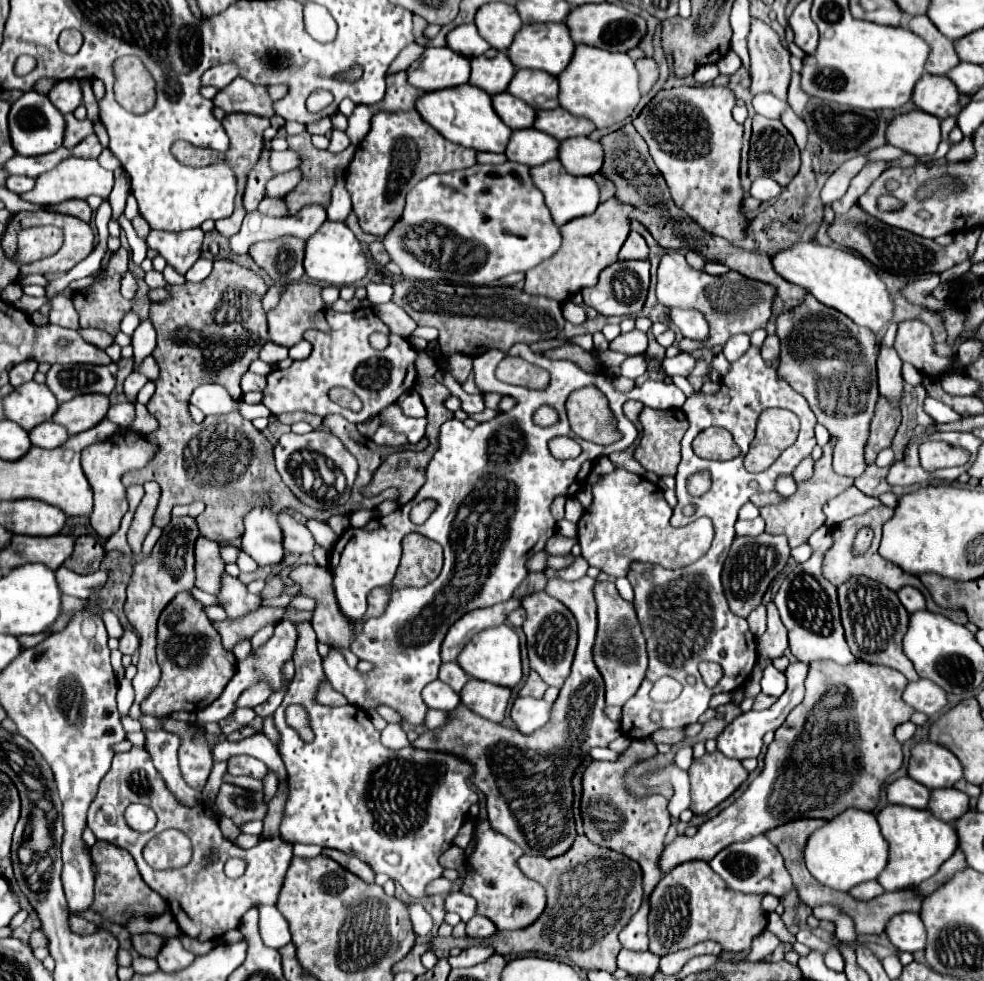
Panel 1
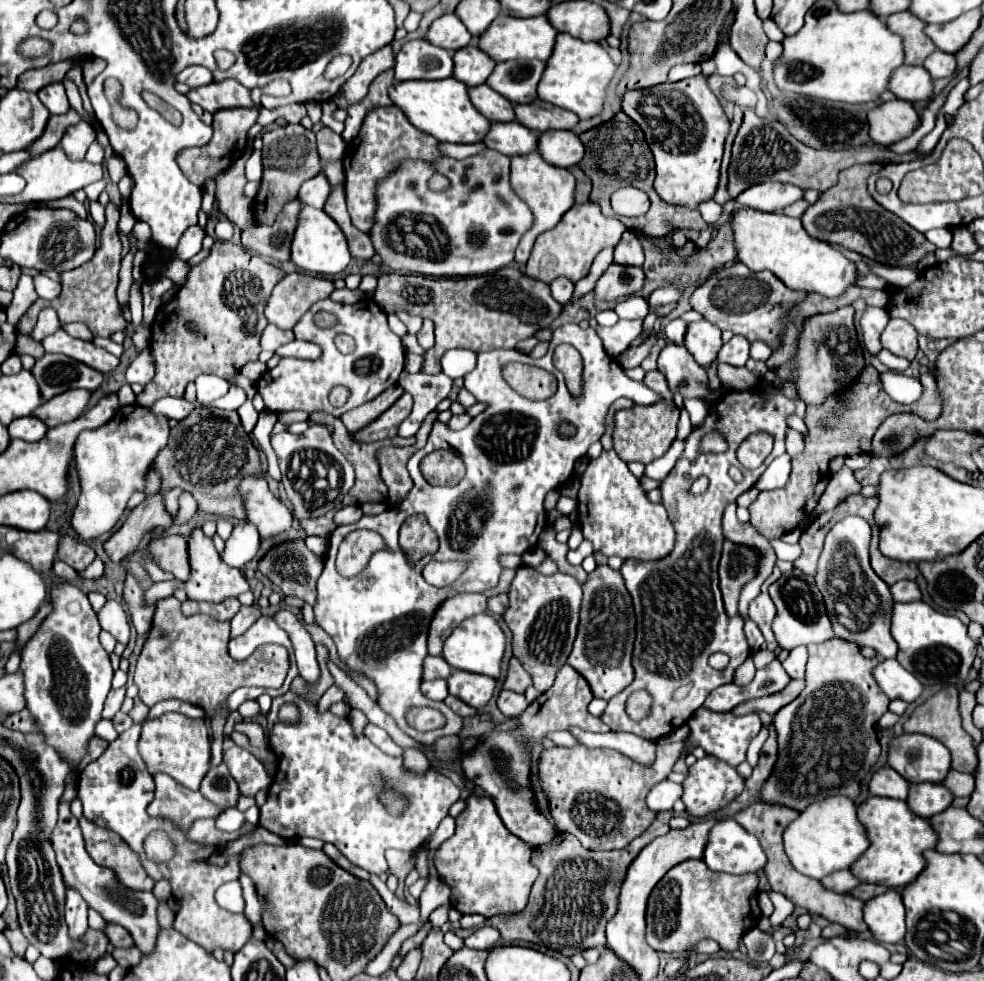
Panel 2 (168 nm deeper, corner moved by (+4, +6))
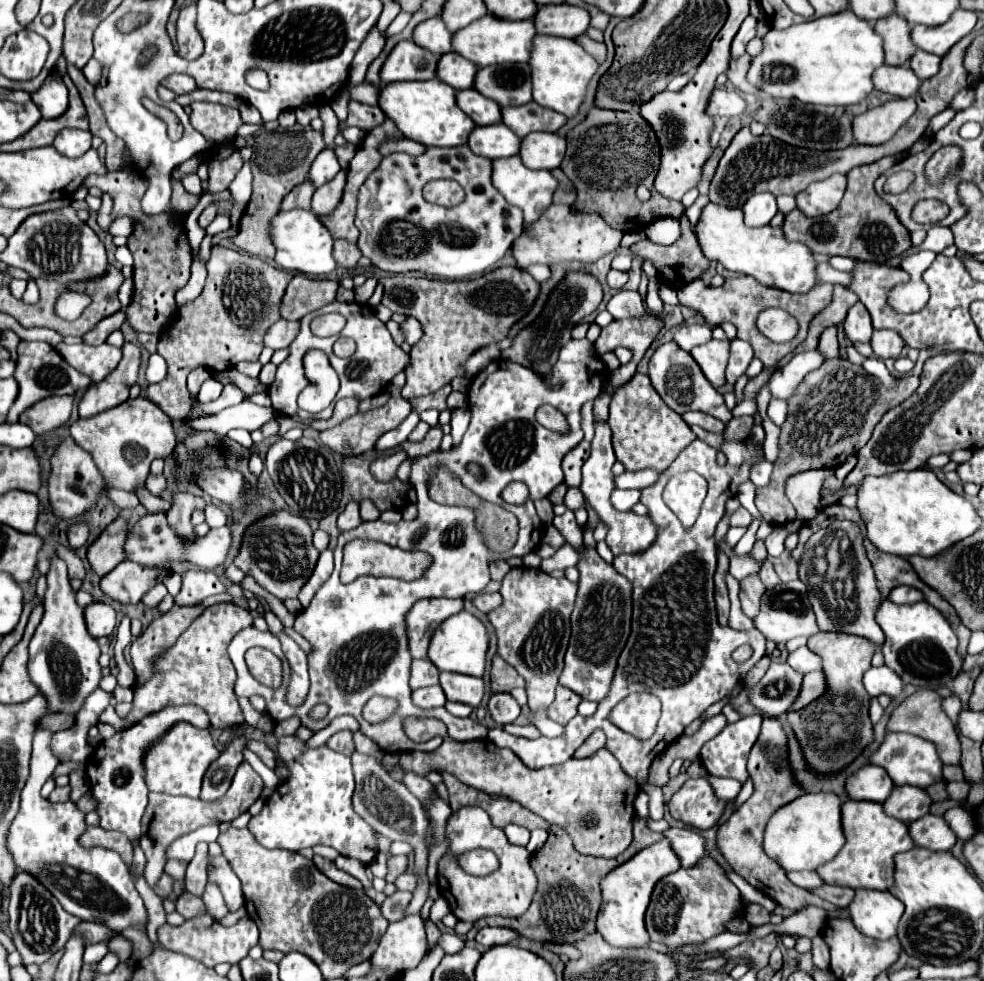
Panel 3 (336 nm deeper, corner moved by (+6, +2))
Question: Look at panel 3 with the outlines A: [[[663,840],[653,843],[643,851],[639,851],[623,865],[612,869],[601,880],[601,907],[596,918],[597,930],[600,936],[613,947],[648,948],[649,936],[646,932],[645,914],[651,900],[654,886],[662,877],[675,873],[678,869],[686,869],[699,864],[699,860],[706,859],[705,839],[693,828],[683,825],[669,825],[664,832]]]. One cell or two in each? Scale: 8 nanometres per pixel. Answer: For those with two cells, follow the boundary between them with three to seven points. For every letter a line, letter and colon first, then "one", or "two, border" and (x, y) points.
A: two, border (663, 840), (667, 841), (671, 850), (678, 858), (680, 867)

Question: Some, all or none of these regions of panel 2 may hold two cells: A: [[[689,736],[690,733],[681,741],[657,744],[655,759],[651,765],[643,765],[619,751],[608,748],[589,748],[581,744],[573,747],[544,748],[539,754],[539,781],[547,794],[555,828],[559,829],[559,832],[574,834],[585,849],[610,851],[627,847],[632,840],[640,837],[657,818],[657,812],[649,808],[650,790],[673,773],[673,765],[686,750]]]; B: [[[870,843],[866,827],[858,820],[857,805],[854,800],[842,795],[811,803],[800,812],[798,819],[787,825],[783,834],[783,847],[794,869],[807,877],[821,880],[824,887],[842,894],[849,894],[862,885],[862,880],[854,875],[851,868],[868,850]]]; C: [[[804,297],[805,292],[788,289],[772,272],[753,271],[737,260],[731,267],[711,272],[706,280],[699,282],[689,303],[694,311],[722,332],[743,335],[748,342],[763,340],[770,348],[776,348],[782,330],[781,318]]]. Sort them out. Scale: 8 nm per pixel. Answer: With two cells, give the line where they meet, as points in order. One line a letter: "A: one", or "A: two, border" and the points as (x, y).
A: one
B: two, border (850, 870), (836, 870), (821, 880)
C: one

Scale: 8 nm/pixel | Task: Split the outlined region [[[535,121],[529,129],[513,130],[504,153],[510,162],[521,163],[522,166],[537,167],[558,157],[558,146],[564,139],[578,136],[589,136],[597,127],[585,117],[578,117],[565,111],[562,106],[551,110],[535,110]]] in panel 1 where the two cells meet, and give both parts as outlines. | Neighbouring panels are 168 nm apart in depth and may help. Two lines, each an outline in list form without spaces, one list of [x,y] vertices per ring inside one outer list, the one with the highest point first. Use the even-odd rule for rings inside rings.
[[[562,106],[551,110],[535,110],[534,129],[547,133],[559,142],[570,137],[589,136],[597,127],[585,117],[578,117],[565,111]]]
[[[538,129],[513,130],[504,153],[510,162],[521,163],[522,166],[537,167],[558,157],[560,142]]]

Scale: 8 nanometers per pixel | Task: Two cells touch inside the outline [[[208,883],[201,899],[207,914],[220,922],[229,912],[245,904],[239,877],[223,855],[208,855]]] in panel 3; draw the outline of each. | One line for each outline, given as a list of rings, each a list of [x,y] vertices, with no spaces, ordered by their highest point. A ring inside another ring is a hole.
[[[208,855],[207,868],[208,883],[213,883],[220,888],[228,911],[233,912],[240,909],[245,904],[243,889],[239,877],[230,867],[228,860],[223,855]]]
[[[207,883],[205,887],[204,895],[202,895],[201,899],[207,914],[210,914],[213,919],[220,922],[220,919],[229,913],[228,908],[226,908],[226,902],[224,902],[224,896],[222,896],[220,888],[213,883]]]

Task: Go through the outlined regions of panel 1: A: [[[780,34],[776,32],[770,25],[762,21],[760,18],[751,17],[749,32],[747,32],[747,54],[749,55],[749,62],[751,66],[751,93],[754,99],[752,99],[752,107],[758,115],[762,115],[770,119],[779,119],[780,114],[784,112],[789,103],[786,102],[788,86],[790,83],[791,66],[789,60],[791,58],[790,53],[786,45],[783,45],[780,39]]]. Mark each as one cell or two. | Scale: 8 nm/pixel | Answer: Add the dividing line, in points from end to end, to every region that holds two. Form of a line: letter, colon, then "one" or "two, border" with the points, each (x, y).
A: two, border (753, 94), (768, 91), (785, 101)

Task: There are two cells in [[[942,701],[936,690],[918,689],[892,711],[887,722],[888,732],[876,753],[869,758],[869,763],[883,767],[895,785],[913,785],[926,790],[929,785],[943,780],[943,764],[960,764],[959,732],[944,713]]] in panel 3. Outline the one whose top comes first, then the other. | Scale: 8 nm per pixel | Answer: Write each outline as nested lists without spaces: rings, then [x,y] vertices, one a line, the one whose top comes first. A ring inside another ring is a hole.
[[[918,689],[907,699],[904,699],[890,715],[887,722],[888,732],[901,732],[912,735],[917,735],[926,741],[934,743],[938,757],[945,765],[958,765],[960,764],[961,756],[961,741],[957,726],[950,720],[950,717],[944,713],[942,709],[943,699],[936,690],[923,690]]]
[[[887,732],[885,735],[876,753],[869,758],[869,763],[883,767],[895,785],[913,785],[926,790],[929,785],[943,780],[943,764],[934,743],[908,733]]]

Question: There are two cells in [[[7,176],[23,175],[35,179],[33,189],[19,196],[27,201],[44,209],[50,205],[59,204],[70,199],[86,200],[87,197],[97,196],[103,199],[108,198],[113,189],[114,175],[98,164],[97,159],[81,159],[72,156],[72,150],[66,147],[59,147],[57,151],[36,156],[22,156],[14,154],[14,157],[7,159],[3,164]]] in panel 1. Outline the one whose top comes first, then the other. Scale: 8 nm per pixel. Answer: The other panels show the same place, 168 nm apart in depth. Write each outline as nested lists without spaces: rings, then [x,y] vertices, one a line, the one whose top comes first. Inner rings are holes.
[[[59,147],[57,151],[36,156],[22,156],[14,154],[14,157],[7,159],[3,169],[7,176],[23,175],[36,180],[38,175],[45,173],[50,168],[56,167],[58,163],[72,156],[72,150],[66,147]]]
[[[71,156],[62,160],[56,167],[38,175],[33,189],[21,193],[19,196],[23,201],[42,206],[45,209],[48,205],[53,206],[70,199],[86,200],[90,196],[106,199],[113,189],[113,183],[113,172],[102,168],[97,159],[81,159]]]

